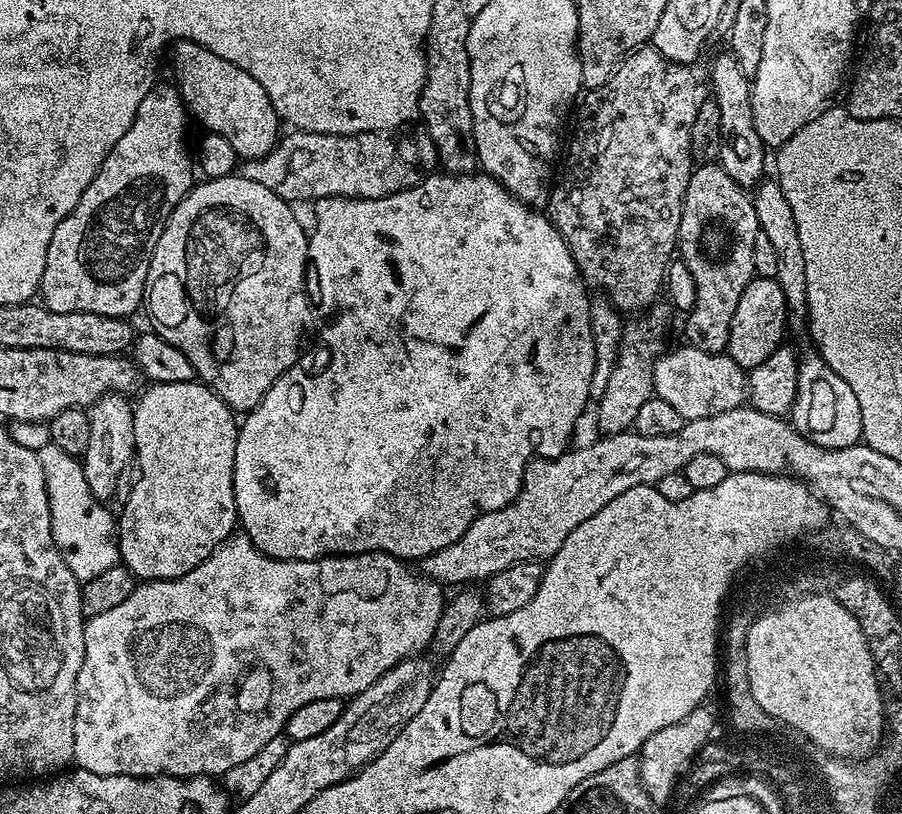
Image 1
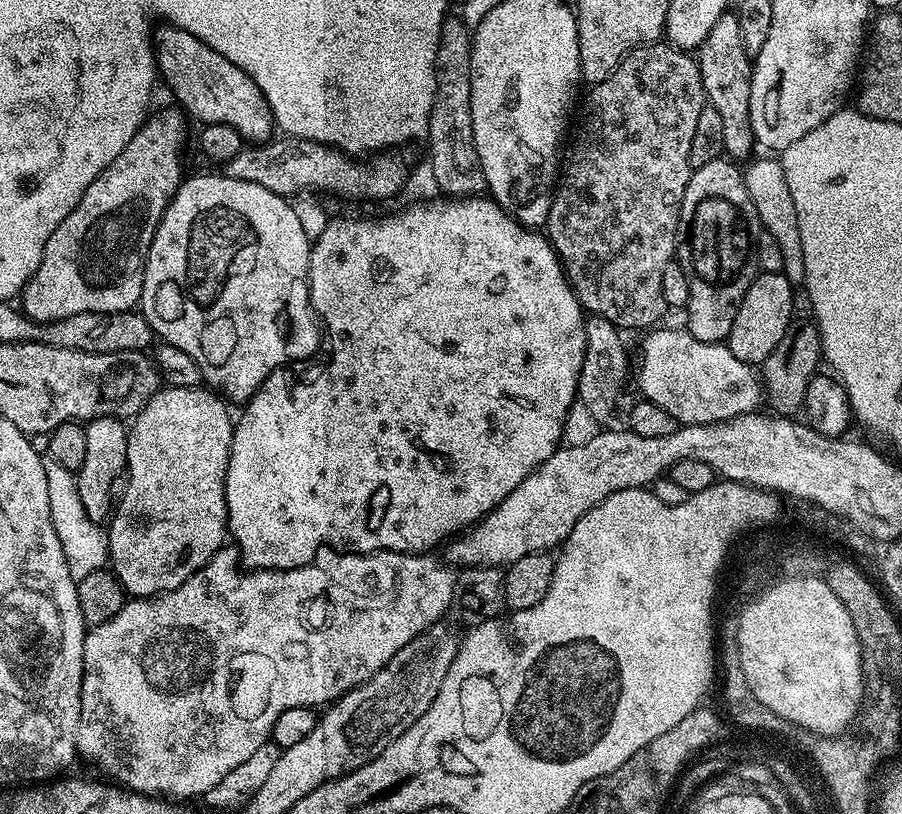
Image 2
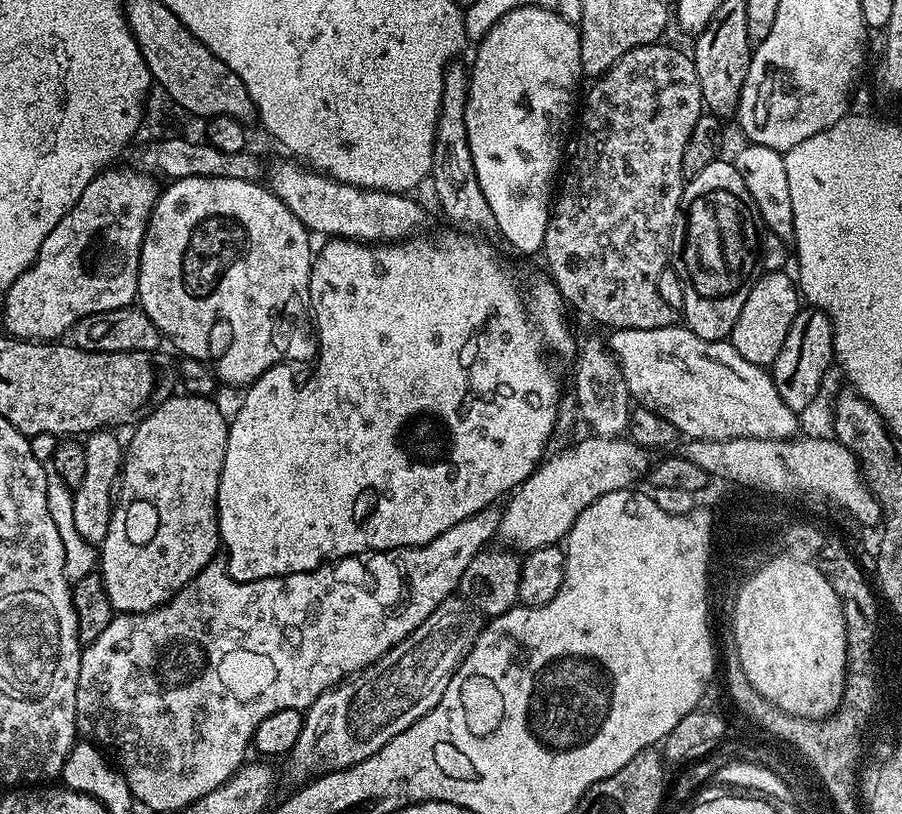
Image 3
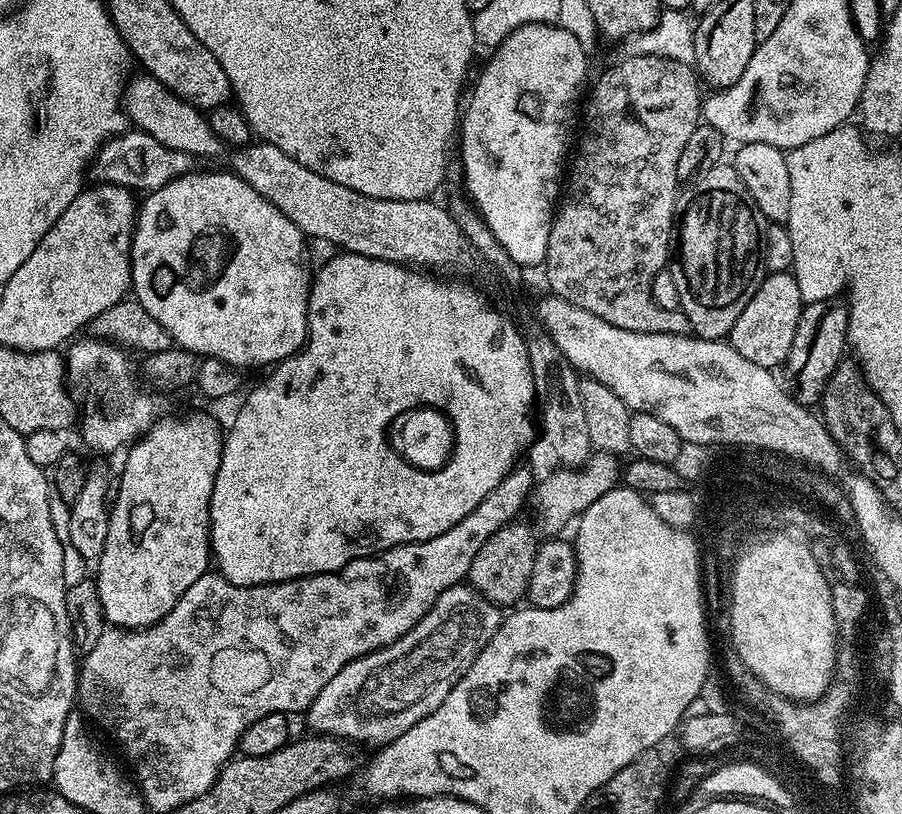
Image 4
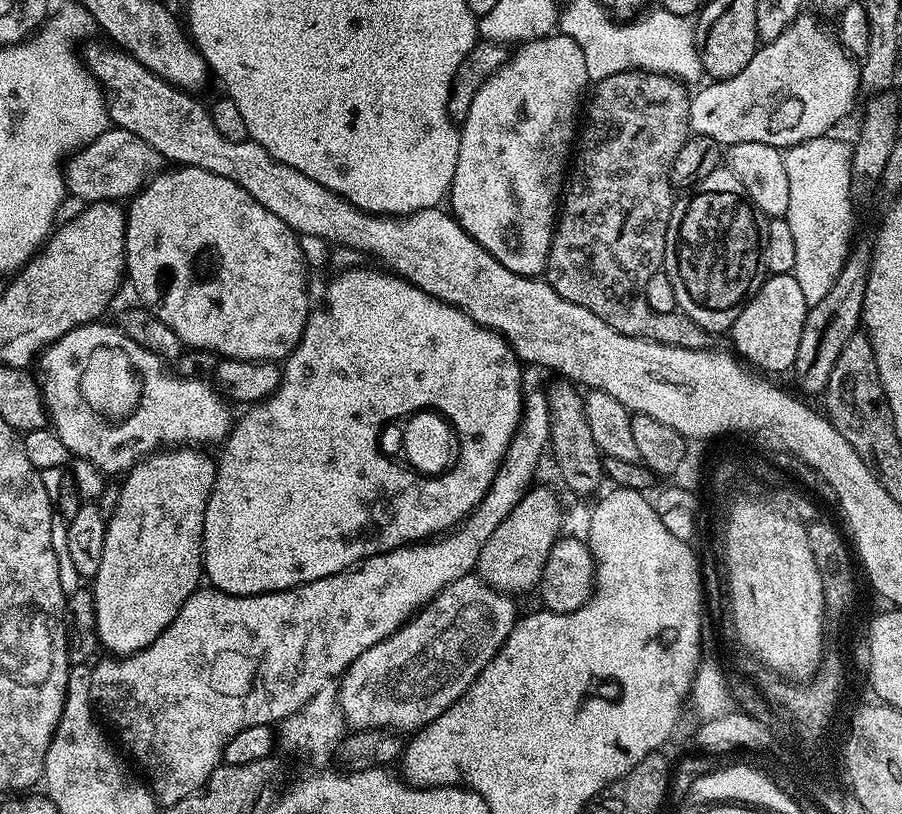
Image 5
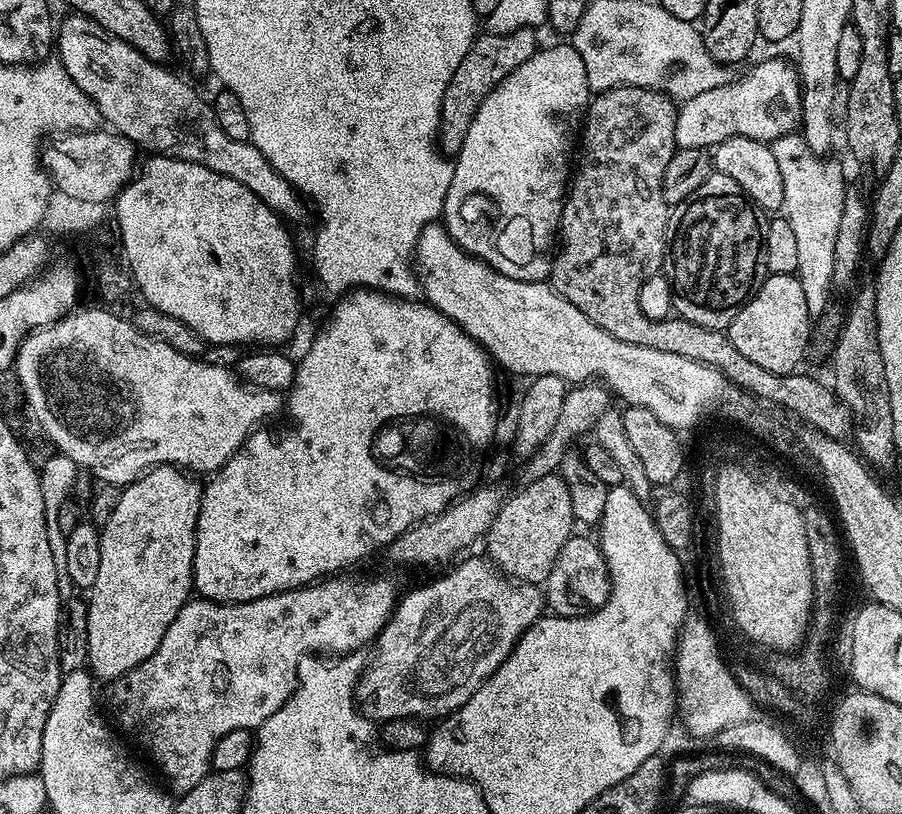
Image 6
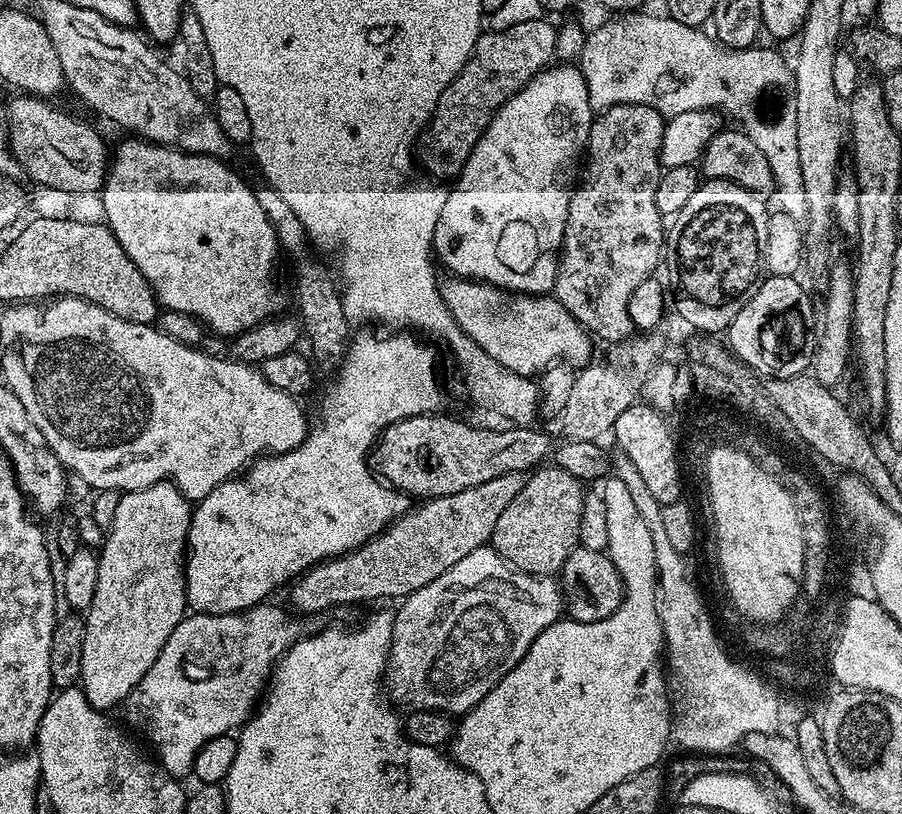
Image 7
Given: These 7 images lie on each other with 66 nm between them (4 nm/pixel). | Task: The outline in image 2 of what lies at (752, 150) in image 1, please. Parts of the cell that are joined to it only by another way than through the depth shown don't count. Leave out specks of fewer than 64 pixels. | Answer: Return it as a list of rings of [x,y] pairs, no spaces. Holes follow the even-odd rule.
[[[725,11],[724,15],[718,18],[718,22],[714,22],[714,30],[710,30],[710,34],[698,49],[698,63],[707,103],[714,110],[718,110],[718,115],[722,117],[725,153],[733,161],[741,162],[740,160],[744,159],[747,161],[753,155],[752,148],[757,147],[756,135],[752,133],[750,126],[753,61],[744,48],[742,26],[738,22],[735,11]]]

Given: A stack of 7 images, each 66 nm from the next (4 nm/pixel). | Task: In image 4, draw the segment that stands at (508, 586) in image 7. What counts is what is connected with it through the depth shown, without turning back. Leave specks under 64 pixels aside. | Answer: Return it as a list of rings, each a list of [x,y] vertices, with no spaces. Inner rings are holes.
[[[467,583],[447,588],[410,631],[393,644],[342,666],[322,686],[318,698],[306,709],[309,729],[357,746],[389,744],[442,706],[446,694],[494,638],[501,619],[501,609]]]

